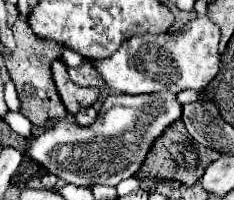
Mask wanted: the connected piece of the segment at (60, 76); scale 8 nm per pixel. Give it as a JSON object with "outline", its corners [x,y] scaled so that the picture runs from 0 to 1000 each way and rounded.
{"outline":[[[239,295],[222,315],[222,375],[231,375],[231,415],[239,415],[239,445],[248,445],[248,475],[256,475],[265,515],[274,515],[274,535],[299,565],[333,555],[342,535],[393,525],[419,495],[419,475],[427,475],[419,445],[376,445],[376,435],[342,435],[342,425],[308,415],[299,385],[291,385],[282,325],[256,295]]]}

